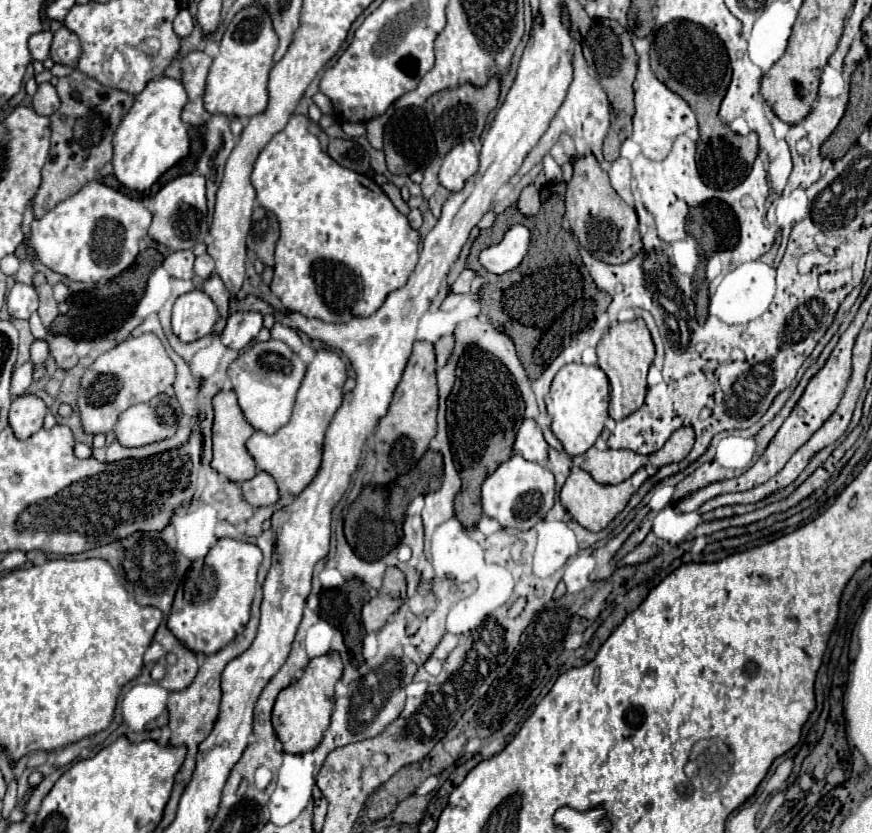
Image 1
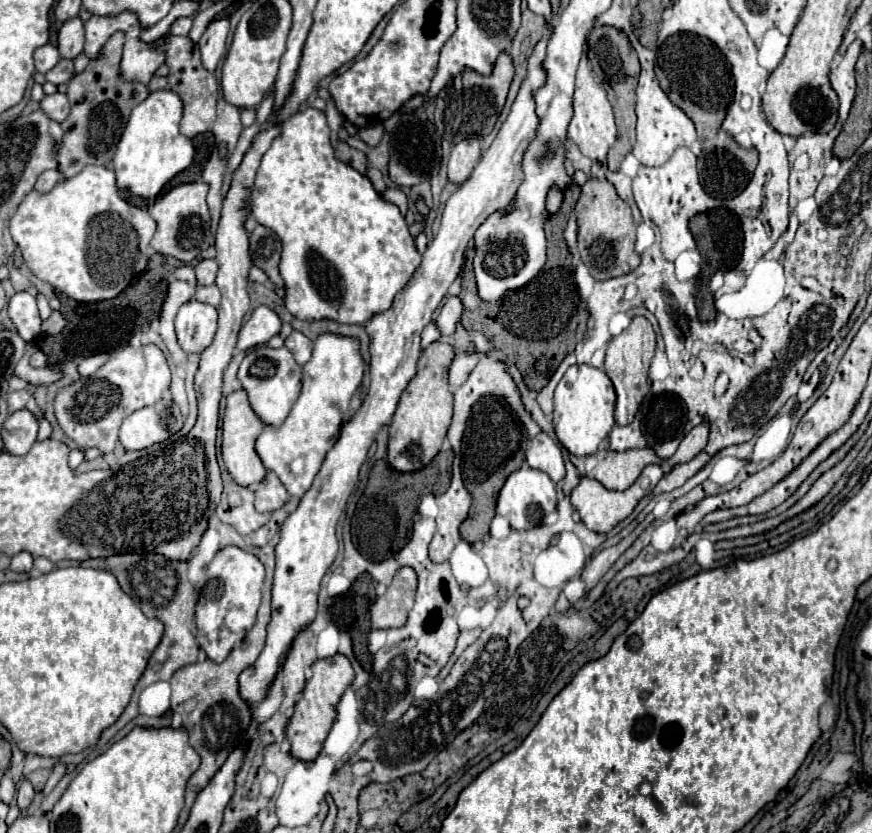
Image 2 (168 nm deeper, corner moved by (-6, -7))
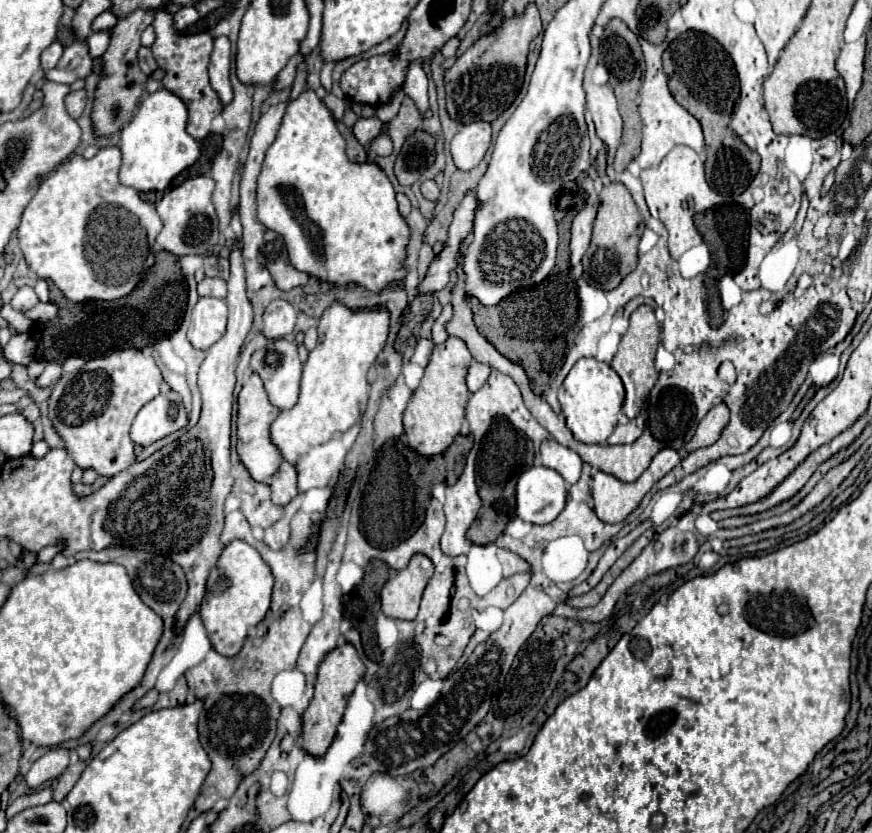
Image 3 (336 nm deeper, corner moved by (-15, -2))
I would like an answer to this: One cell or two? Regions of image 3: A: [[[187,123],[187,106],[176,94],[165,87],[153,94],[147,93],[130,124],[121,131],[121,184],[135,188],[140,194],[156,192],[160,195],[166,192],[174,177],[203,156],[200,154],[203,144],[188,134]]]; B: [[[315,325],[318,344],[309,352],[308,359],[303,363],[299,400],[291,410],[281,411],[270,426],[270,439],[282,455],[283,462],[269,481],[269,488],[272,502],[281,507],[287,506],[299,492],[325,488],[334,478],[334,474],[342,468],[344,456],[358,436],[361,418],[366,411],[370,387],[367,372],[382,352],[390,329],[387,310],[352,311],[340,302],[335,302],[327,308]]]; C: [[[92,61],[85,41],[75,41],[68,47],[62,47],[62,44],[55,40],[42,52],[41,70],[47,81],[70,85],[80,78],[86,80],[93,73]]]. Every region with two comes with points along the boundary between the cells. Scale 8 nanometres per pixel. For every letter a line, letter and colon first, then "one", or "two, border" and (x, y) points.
A: one
B: two, border (283, 461), (287, 461), (295, 469), (296, 487), (299, 491)
C: two, border (65, 47), (55, 66), (43, 72)

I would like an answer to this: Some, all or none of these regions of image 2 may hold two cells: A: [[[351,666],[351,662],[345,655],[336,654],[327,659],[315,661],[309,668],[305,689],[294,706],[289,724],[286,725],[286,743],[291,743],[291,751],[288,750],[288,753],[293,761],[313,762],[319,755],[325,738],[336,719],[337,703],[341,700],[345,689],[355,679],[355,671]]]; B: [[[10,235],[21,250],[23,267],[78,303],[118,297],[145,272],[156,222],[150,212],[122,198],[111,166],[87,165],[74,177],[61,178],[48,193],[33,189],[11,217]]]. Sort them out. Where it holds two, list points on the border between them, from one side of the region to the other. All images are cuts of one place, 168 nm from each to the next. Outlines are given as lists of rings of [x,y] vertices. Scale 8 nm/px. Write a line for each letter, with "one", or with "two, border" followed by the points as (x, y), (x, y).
A: one
B: one

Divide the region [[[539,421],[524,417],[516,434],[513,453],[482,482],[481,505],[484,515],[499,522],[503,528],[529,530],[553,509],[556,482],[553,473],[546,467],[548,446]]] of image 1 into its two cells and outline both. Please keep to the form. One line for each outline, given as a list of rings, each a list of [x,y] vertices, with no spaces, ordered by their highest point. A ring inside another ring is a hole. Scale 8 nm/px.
[[[524,417],[516,434],[513,452],[521,454],[522,458],[529,461],[546,465],[550,446],[543,437],[543,426],[539,427],[537,425],[541,425],[539,421]]]
[[[511,453],[511,457],[482,482],[481,505],[484,515],[499,522],[503,528],[529,530],[553,509],[556,492],[553,473],[546,465],[538,464]]]

